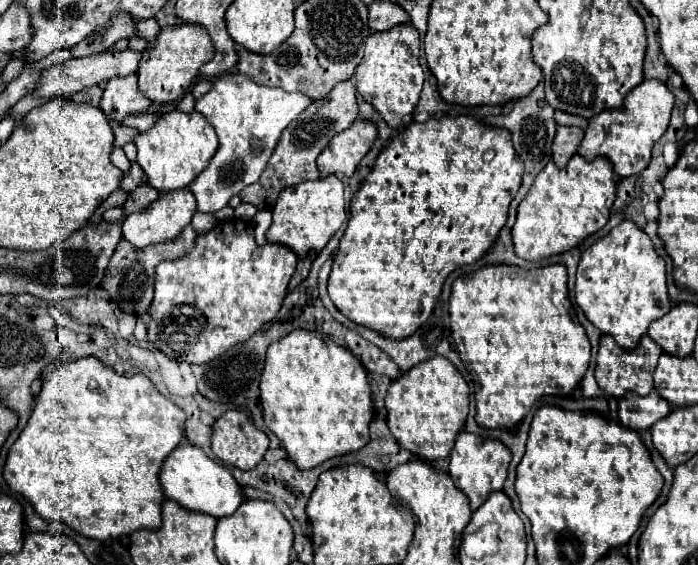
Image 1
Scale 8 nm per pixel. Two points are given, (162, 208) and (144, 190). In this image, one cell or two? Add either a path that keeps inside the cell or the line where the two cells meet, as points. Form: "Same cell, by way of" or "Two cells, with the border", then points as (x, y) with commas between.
Two cells, with the border (127, 216), (135, 211), (141, 211), (141, 209), (154, 203), (158, 199), (159, 193)

